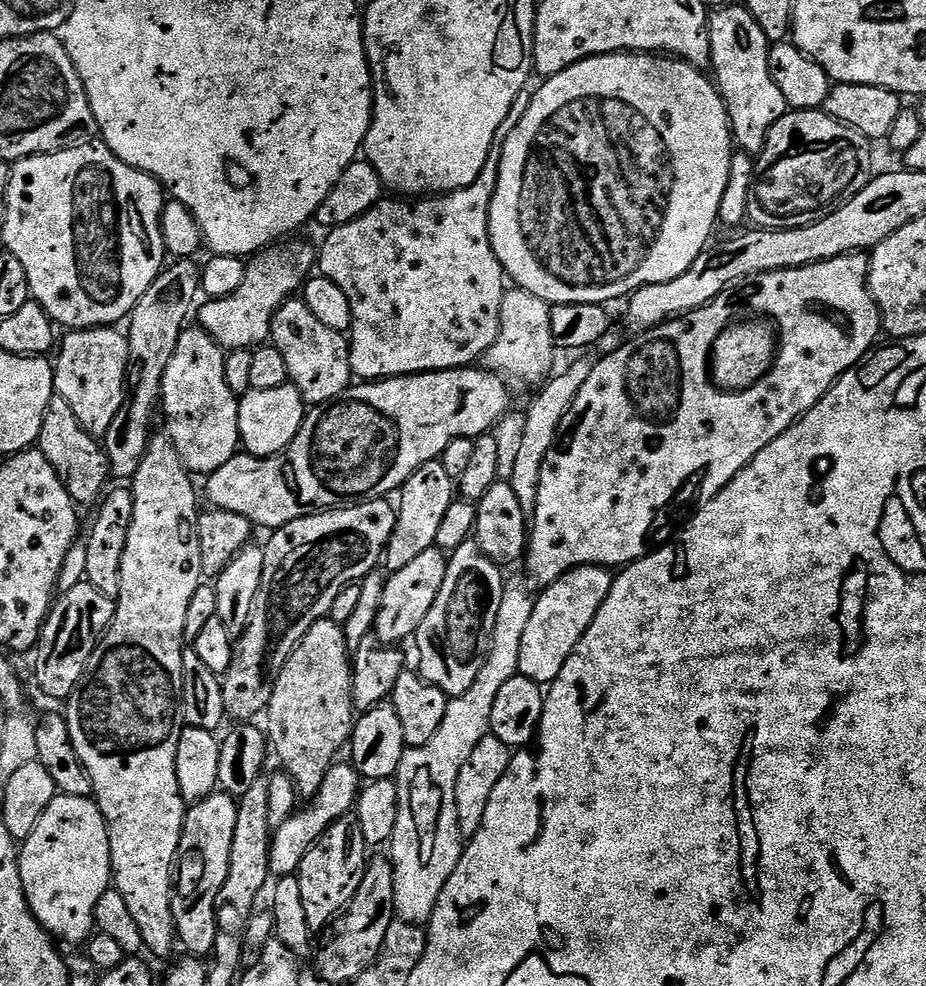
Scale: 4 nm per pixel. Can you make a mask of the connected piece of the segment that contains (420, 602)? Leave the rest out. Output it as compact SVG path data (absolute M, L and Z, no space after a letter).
M431 548L414 558L410 566L391 573L384 581L382 606L378 610L378 618L374 636L385 646L396 646L407 638L415 637L418 626L422 626L422 618L430 614L430 606L434 606L434 598L438 598L438 590L442 590L442 582L446 582L448 556L439 548Z

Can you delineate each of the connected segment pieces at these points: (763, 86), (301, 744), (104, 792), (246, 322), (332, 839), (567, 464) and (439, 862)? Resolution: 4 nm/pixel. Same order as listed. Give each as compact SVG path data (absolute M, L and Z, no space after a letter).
M744 6L715 9L708 18L708 41L712 51L710 68L716 71L714 83L728 108L735 147L742 152L758 154L766 146L774 122L790 111L787 99L771 76L768 65L770 41Z
M325 618L310 626L286 666L282 666L282 674L278 674L267 716L266 736L271 751L280 755L283 771L295 782L297 793L314 798L339 757L340 747L349 743L354 727L352 656L341 625Z
M166 434L153 435L148 443L146 454L142 458L142 466L132 476L130 487L134 498L134 522L130 522L130 535L126 538L126 554L122 554L122 574L120 575L120 594L116 600L116 613L112 624L100 640L100 645L94 650L78 686L66 701L66 719L70 738L74 750L78 750L78 758L84 764L89 778L92 780L92 796L97 806L102 810L104 820L108 823L108 837L110 838L110 854L112 855L112 874L114 886L122 894L130 915L134 918L138 930L142 930L142 942L147 951L156 956L168 956L172 947L177 947L176 923L172 913L172 889L174 887L174 865L176 851L180 845L180 835L184 829L184 814L186 801L178 790L178 774L176 773L176 759L178 758L178 738L185 728L184 713L184 627L186 626L186 610L190 610L190 598L194 598L194 590L198 590L202 583L202 550L198 547L198 522L202 511L201 505L196 505L196 488L192 485L193 477L185 468L174 442Z
M288 238L257 252L247 261L246 278L242 278L242 286L238 286L234 294L208 298L203 301L204 305L199 305L199 327L209 332L221 348L252 350L271 337L273 314L303 289L305 280L313 275L318 264L317 249L296 239L300 238Z
M349 814L331 824L326 834L322 834L322 838L318 838L314 846L310 846L306 858L302 858L300 870L295 875L298 887L302 890L306 926L313 934L323 933L354 898L366 867L364 850L366 851L366 843L357 817Z
M845 254L829 260L819 260L816 264L807 264L801 268L759 272L735 285L734 292L740 295L741 302L752 311L749 313L760 318L771 318L778 329L779 336L776 361L772 364L771 370L745 392L725 392L724 389L717 388L713 384L710 375L710 348L707 343L700 344L700 340L705 340L705 342L717 340L721 332L733 323L733 293L731 291L718 294L697 312L688 312L685 316L667 320L665 324L659 324L648 332L633 335L629 344L614 349L609 356L602 357L600 361L597 359L593 363L590 378L586 378L582 390L578 390L578 398L574 398L570 410L566 410L566 414L558 426L556 443L553 444L542 462L538 498L534 510L530 513L530 531L527 533L526 551L528 572L540 583L540 586L553 584L555 580L562 578L573 568L595 566L619 570L661 548L663 544L668 543L677 535L678 525L681 522L691 520L697 508L702 508L712 501L759 452L766 450L766 446L770 446L770 442L774 442L774 438L778 438L791 424L795 424L801 416L805 416L835 386L840 376L846 374L846 370L853 368L859 360L863 360L869 352L873 351L874 345L877 343L877 341L875 342L876 335L881 335L882 332L882 321L880 307L876 305L876 299L873 298L872 291L868 289L868 262L867 255Z
M505 583L502 594L502 606L498 606L498 622L494 622L492 645L488 651L486 662L474 678L474 686L466 690L466 694L453 696L446 706L446 714L442 718L442 726L438 726L438 734L426 742L426 746L417 748L405 747L402 762L398 766L394 781L397 786L398 812L397 825L394 826L390 841L390 859L394 874L394 906L399 919L408 924L427 925L432 918L432 911L438 902L438 894L442 894L442 886L454 874L454 866L458 866L462 851L462 837L458 830L458 802L456 787L458 786L458 770L470 758L474 746L482 742L490 734L490 710L494 710L494 698L498 698L498 690L502 690L505 682L518 675L518 650L522 650L522 634L530 622L530 614L536 605L534 592L524 584Z

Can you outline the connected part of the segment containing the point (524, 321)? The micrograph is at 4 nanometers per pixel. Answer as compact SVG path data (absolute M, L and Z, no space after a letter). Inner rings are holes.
M509 287L502 298L500 333L486 357L487 367L505 378L543 381L553 371L552 355L558 352L550 330L551 313L552 308L542 298L524 288Z

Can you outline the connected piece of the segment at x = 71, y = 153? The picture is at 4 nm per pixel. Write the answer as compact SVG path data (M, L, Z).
M103 143L75 144L61 152L15 161L8 173L6 203L3 247L26 269L31 299L38 301L61 329L119 325L120 319L131 317L142 294L150 290L165 267L160 219L166 193L153 176L122 162Z

